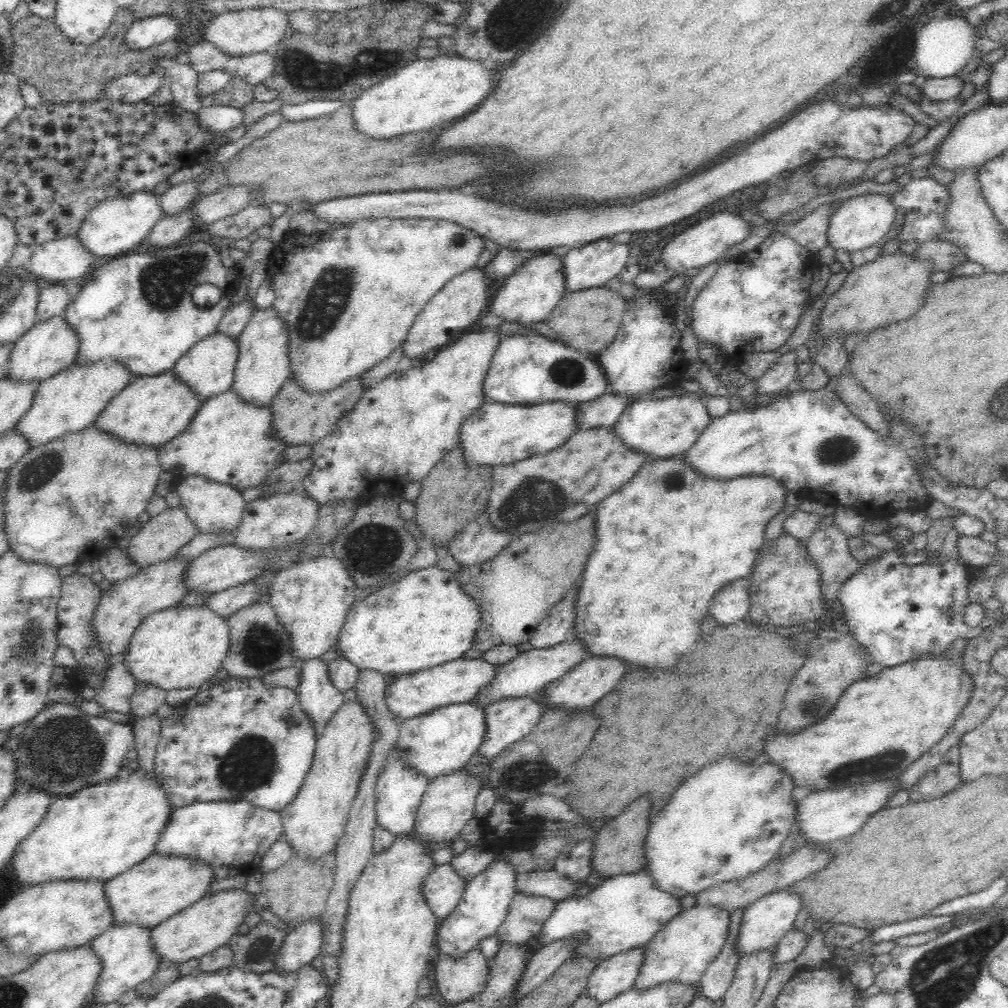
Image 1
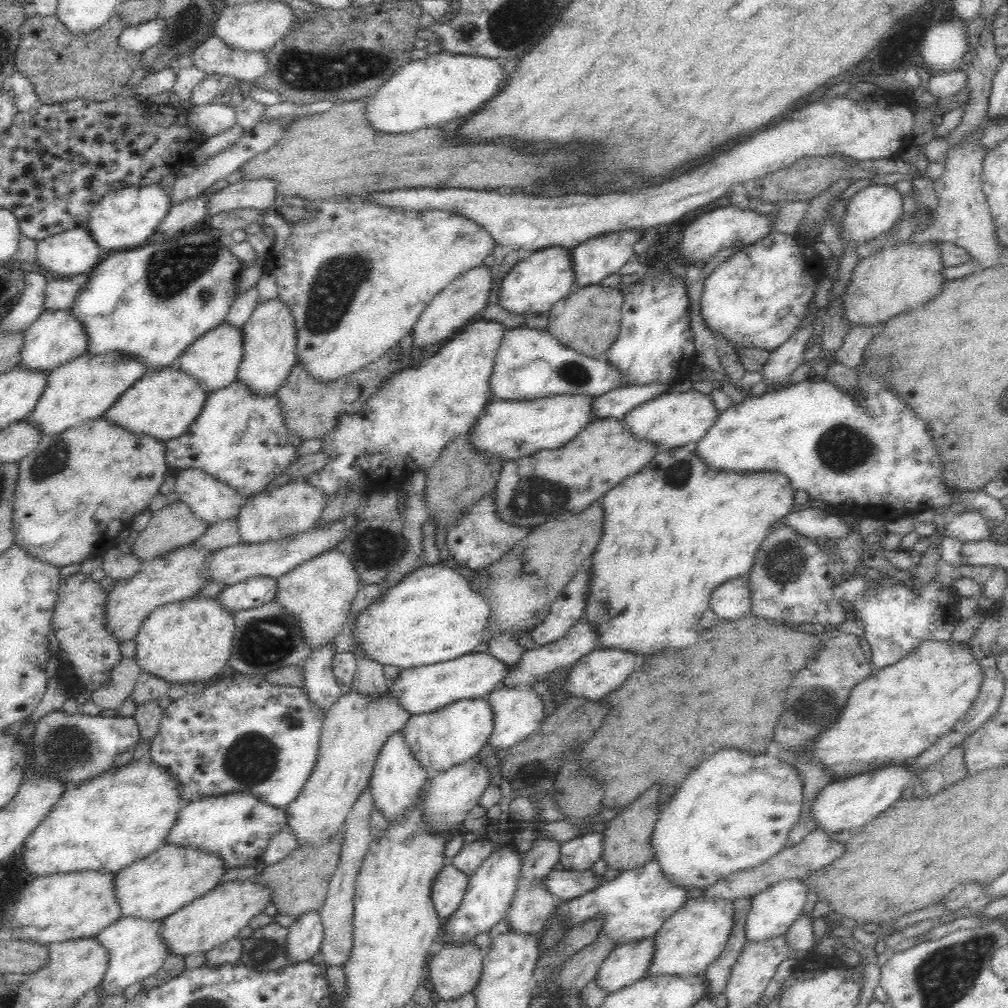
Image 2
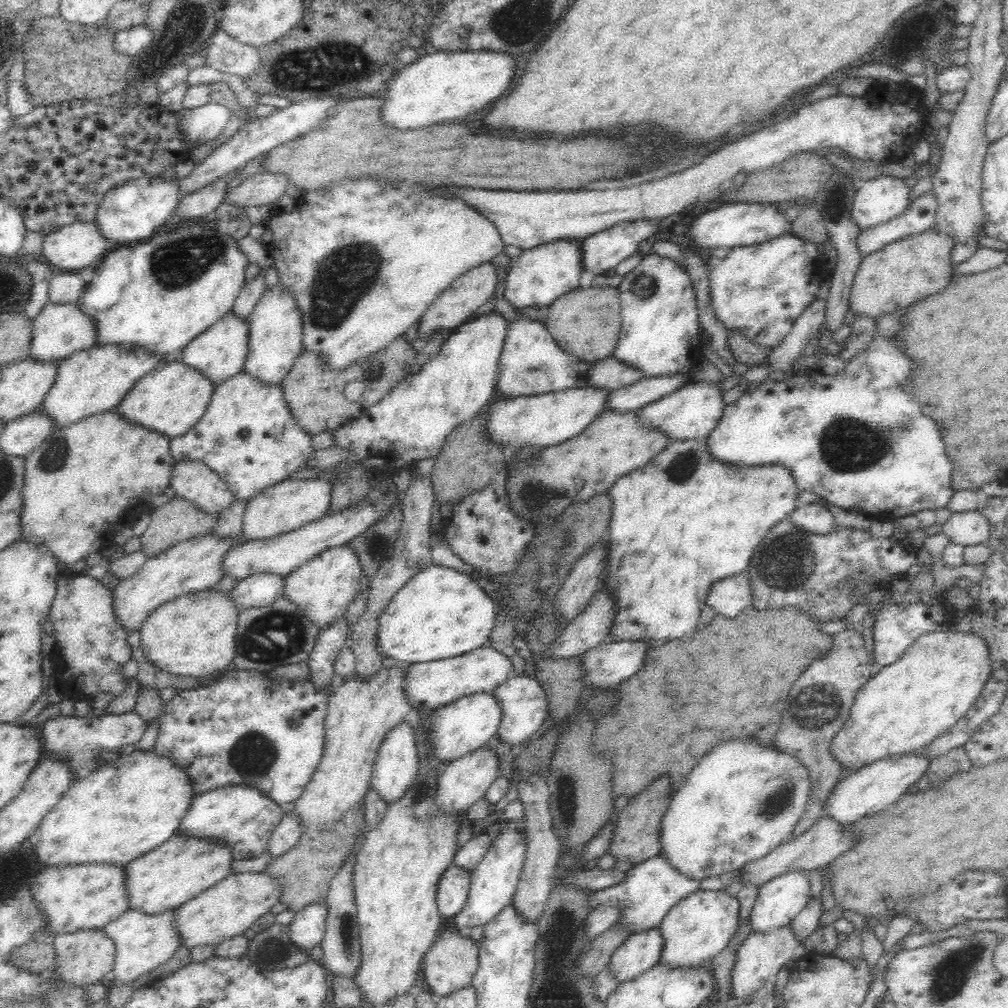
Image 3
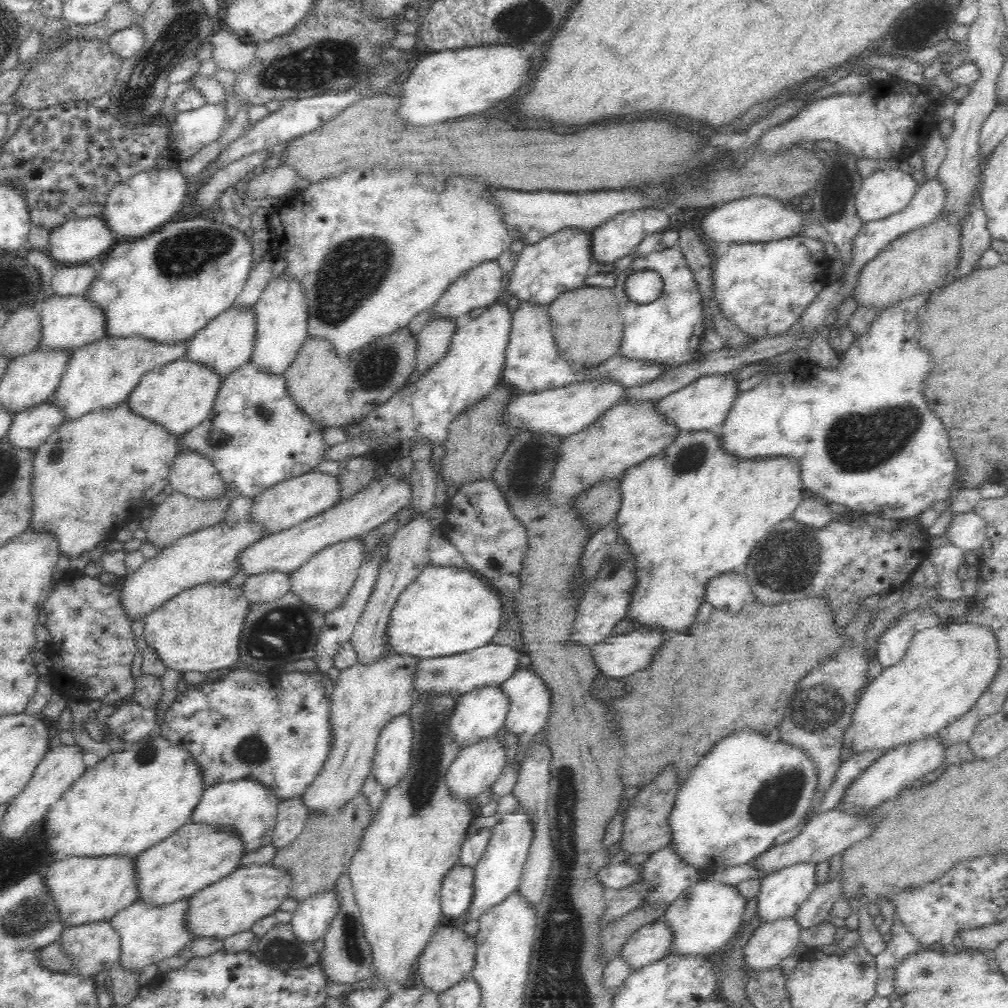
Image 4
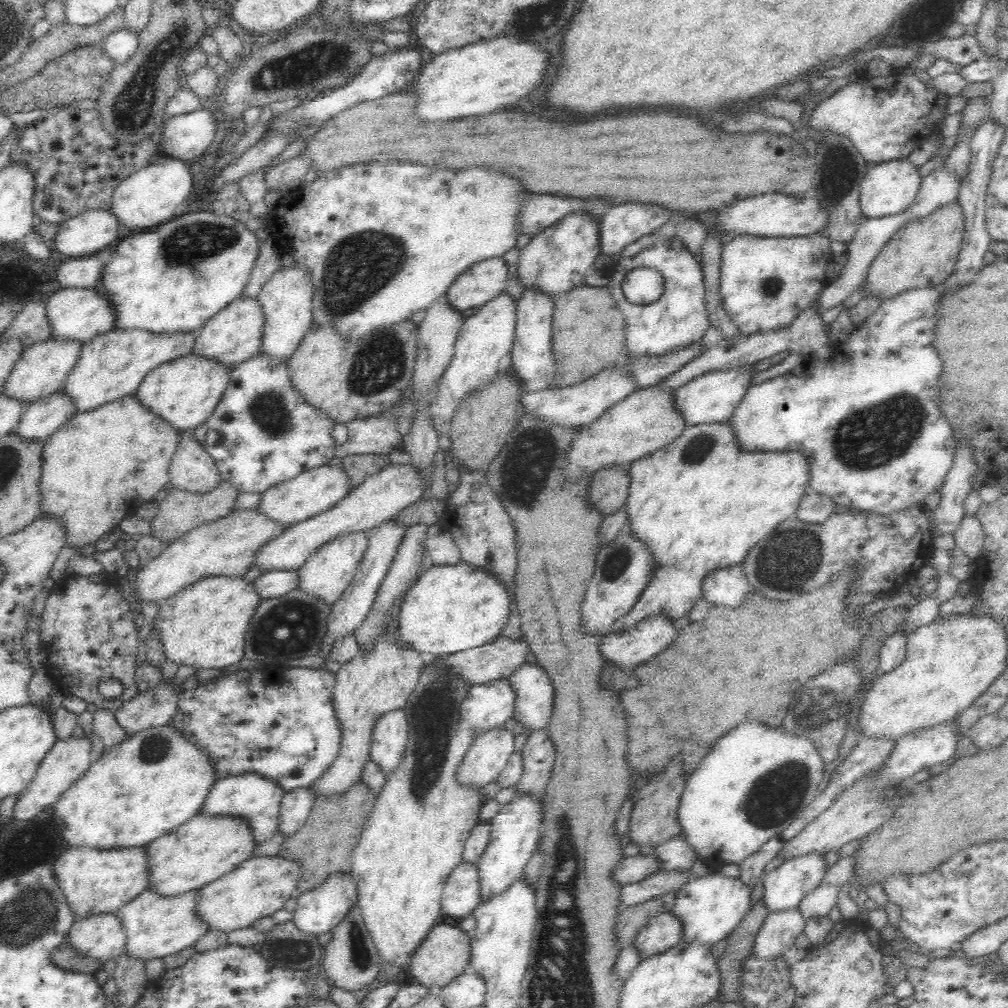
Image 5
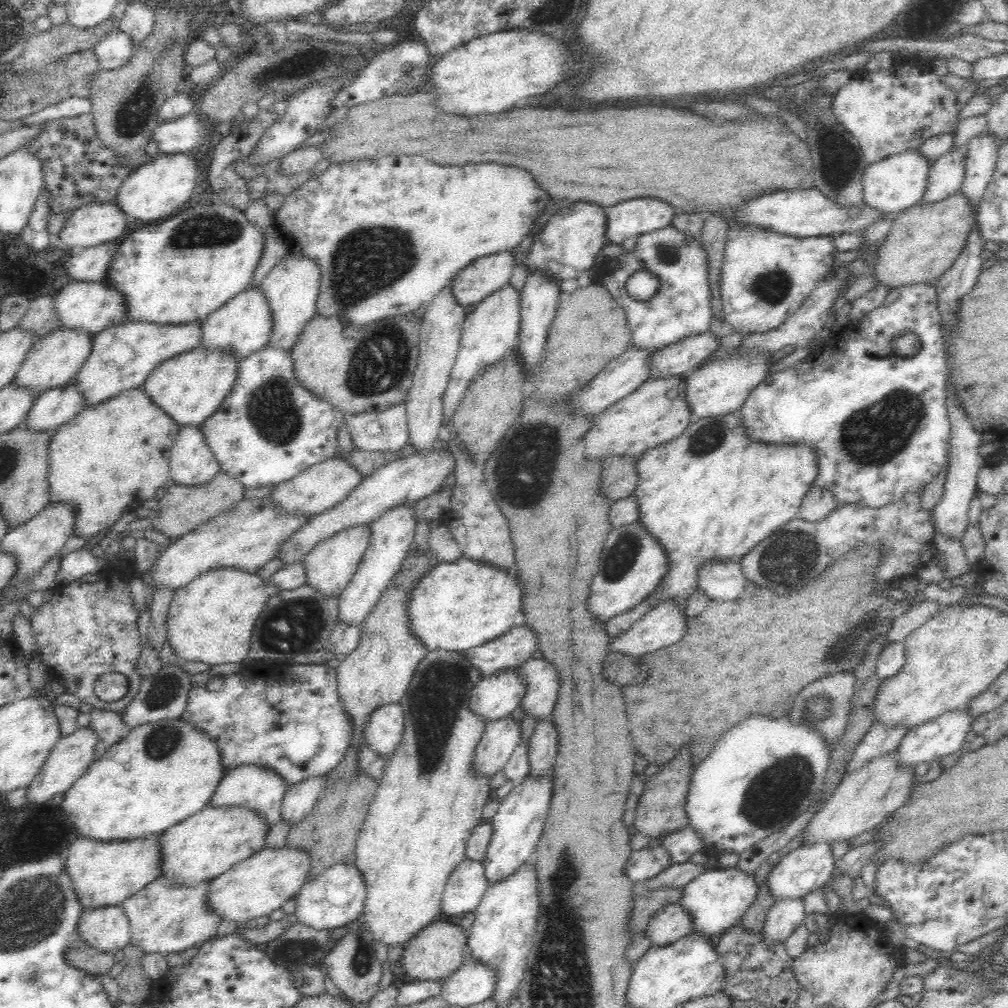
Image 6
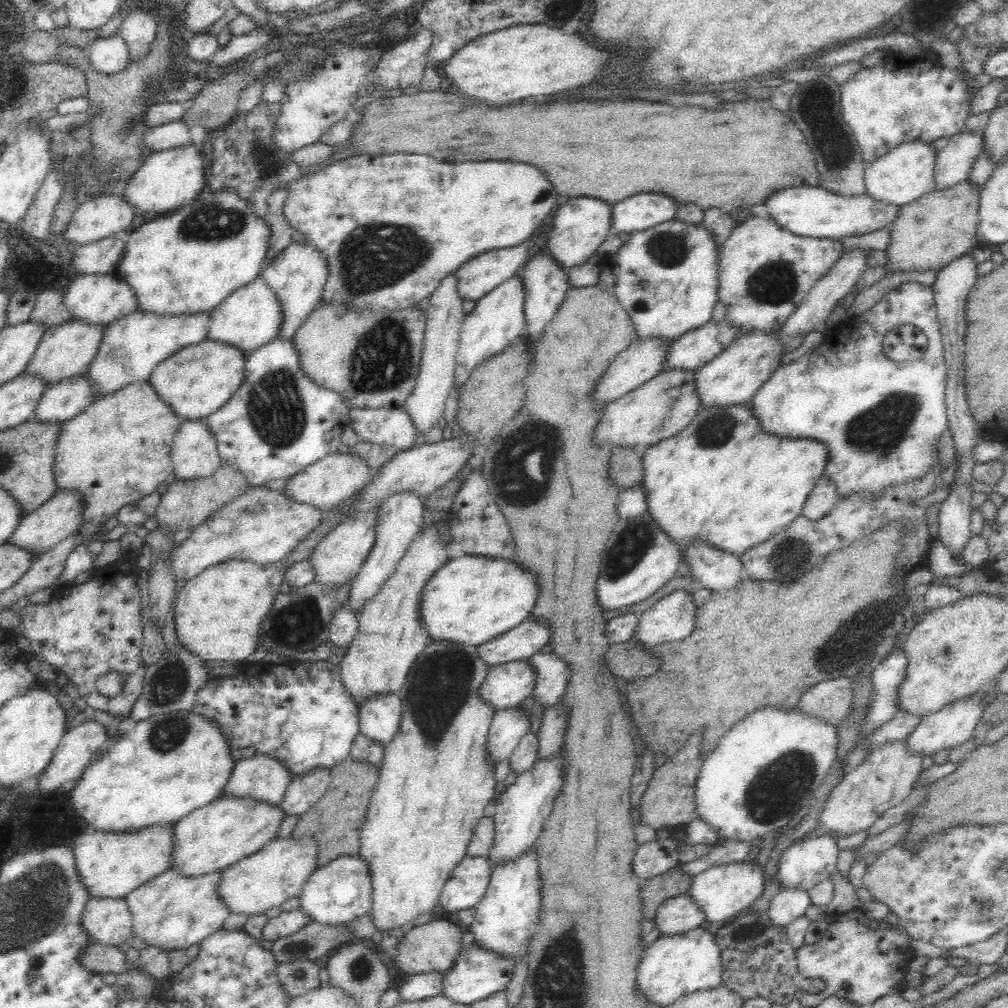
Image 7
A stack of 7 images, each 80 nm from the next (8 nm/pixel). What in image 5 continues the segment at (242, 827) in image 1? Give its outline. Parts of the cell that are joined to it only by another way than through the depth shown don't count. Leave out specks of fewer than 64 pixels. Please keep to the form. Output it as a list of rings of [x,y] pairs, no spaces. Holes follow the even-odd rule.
[[[244,773],[243,775],[227,776],[217,780],[212,784],[204,804],[198,813],[202,815],[222,815],[229,817],[240,817],[244,823],[250,827],[250,835],[254,843],[262,844],[272,838],[272,834],[277,832],[280,816],[280,801],[284,794],[278,783],[270,779],[264,779],[254,773]]]

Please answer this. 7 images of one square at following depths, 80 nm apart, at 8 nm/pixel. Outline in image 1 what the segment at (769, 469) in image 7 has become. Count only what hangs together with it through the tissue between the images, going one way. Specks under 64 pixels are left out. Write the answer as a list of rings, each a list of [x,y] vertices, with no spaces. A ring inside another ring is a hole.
[[[682,455],[667,459],[647,460],[638,472],[616,492],[594,506],[594,542],[586,566],[580,578],[574,604],[575,620],[571,637],[585,645],[590,657],[616,657],[628,663],[630,670],[666,670],[686,654],[702,636],[701,623],[709,615],[714,595],[733,580],[744,578],[753,572],[761,548],[764,545],[764,528],[768,520],[784,508],[784,496],[788,490],[772,477],[750,475],[728,480],[704,477],[682,461]]]

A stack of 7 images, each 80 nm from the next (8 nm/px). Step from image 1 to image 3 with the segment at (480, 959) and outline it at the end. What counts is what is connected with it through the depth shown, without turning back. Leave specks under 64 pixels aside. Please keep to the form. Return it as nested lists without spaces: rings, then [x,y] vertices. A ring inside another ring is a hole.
[[[458,930],[439,933],[435,943],[424,955],[421,964],[426,984],[430,986],[436,998],[451,995],[471,985],[473,976],[479,967],[479,948],[476,942],[469,938],[467,933]]]

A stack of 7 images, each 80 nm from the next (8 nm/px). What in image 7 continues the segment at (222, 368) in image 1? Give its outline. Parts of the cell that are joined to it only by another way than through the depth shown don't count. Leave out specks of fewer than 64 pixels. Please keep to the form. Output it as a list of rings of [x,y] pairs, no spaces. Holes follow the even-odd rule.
[[[260,276],[232,292],[218,307],[210,311],[206,339],[232,345],[244,351],[244,354],[249,354],[255,348],[276,339],[276,334],[280,330],[281,317],[280,303],[274,291]]]

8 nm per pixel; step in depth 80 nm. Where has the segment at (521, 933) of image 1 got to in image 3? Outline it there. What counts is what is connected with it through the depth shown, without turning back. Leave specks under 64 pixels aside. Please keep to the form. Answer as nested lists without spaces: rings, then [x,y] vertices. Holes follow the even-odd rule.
[[[530,773],[518,782],[519,800],[524,805],[523,822],[526,832],[526,852],[519,884],[513,896],[512,907],[518,911],[524,923],[536,923],[545,911],[546,903],[554,888],[557,864],[561,855],[559,838],[554,834],[552,817],[549,811],[549,786],[546,776]]]

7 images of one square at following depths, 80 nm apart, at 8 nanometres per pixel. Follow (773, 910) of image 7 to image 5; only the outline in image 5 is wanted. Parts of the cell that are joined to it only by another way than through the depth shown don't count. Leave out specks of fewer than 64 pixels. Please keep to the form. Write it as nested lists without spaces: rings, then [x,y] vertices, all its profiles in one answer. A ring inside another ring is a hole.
[[[797,908],[768,913],[760,927],[751,954],[769,961],[789,950],[805,927]]]

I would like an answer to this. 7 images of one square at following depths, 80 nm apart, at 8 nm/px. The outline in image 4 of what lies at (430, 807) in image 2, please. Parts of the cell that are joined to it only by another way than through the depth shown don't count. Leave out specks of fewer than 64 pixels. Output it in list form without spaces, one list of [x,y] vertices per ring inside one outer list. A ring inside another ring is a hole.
[[[492,735],[478,744],[461,750],[446,770],[446,787],[454,799],[474,801],[476,796],[486,792],[500,776],[506,765],[504,742]]]

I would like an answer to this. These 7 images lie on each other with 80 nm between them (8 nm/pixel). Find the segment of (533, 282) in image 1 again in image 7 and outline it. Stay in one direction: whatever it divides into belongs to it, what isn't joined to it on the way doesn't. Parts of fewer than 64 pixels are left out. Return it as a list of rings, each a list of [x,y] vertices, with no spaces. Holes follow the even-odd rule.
[[[586,196],[570,198],[566,204],[557,208],[552,229],[546,234],[544,245],[538,253],[548,253],[568,274],[572,268],[588,264],[591,256],[598,254],[598,246],[609,236],[611,224],[612,207],[606,202]]]

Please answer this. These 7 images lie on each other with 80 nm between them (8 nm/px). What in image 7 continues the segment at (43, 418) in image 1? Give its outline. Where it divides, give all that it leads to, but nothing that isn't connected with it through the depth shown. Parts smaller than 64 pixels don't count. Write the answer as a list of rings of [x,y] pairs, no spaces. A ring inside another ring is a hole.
[[[132,311],[132,314],[113,320],[103,328],[100,348],[86,368],[86,377],[96,387],[96,396],[103,397],[129,384],[148,381],[148,375],[169,356],[206,339],[210,312],[193,315],[156,315]]]

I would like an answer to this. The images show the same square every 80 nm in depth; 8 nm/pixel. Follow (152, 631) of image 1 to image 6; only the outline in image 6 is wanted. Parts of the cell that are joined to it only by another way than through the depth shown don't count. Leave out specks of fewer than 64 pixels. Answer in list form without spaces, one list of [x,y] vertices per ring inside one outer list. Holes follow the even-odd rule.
[[[223,568],[203,572],[191,583],[175,590],[168,608],[166,629],[168,645],[170,645],[178,661],[194,661],[209,664],[209,666],[246,662],[252,628],[254,628],[261,610],[264,609],[266,600],[272,595],[270,589],[266,586],[267,580],[260,578],[256,573],[244,572],[234,568]]]

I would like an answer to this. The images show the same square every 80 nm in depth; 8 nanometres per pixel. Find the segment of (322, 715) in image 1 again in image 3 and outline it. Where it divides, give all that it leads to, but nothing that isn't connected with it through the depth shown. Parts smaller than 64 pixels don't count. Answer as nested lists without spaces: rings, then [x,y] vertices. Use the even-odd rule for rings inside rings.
[[[342,616],[334,626],[328,626],[319,632],[314,651],[306,660],[309,668],[309,678],[317,690],[330,696],[335,690],[332,689],[334,663],[340,650],[346,647],[347,618]]]

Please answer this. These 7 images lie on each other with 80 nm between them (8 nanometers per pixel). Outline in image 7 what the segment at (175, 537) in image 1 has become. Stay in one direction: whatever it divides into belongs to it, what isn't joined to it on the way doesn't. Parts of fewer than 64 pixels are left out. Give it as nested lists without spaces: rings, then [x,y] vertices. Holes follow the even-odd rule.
[[[221,464],[214,474],[203,479],[191,481],[174,480],[168,485],[166,492],[161,495],[161,500],[155,510],[155,518],[158,526],[165,530],[181,531],[194,530],[202,524],[213,512],[216,512],[225,504],[231,503],[237,496],[243,495],[249,489],[249,484],[244,480],[244,475],[228,465]]]

